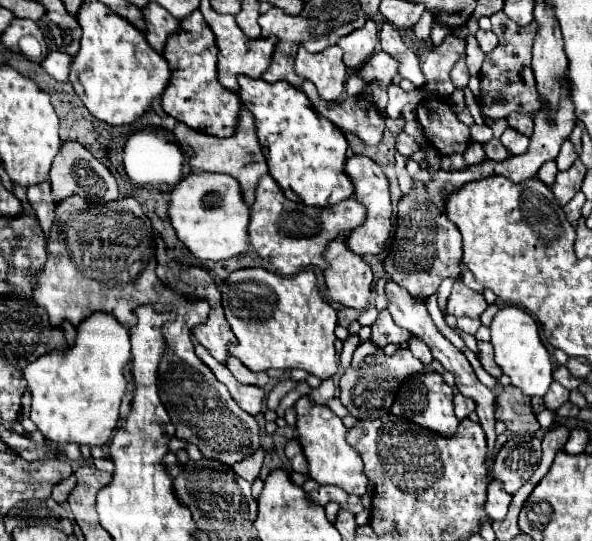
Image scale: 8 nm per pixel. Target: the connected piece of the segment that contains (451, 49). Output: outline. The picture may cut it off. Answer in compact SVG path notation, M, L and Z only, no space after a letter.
M446 35L440 45L432 43L418 43L418 59L420 59L420 69L426 77L426 83L432 81L448 81L450 79L450 69L454 63L460 59L460 53L464 53L464 39L458 39L456 35Z

